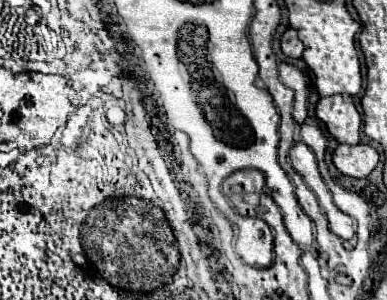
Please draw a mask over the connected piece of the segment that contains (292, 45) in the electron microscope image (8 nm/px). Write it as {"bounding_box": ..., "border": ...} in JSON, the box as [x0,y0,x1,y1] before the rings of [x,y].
{"bounding_box":[280,27,304,57],"border":[[[288,27],[286,33],[282,35],[280,43],[282,43],[282,51],[284,51],[284,55],[288,55],[288,57],[302,57],[304,45],[302,45],[302,41],[298,39],[298,31],[296,31],[296,29]]]}

